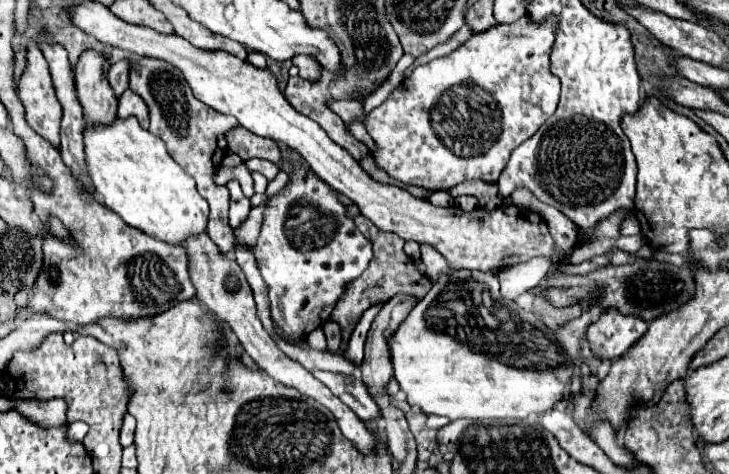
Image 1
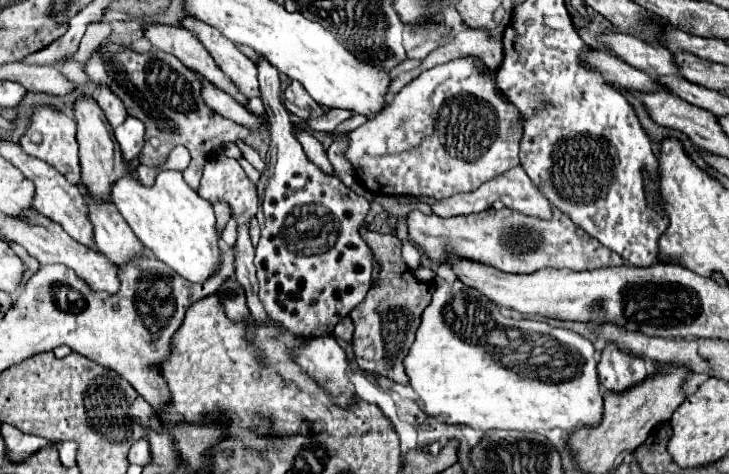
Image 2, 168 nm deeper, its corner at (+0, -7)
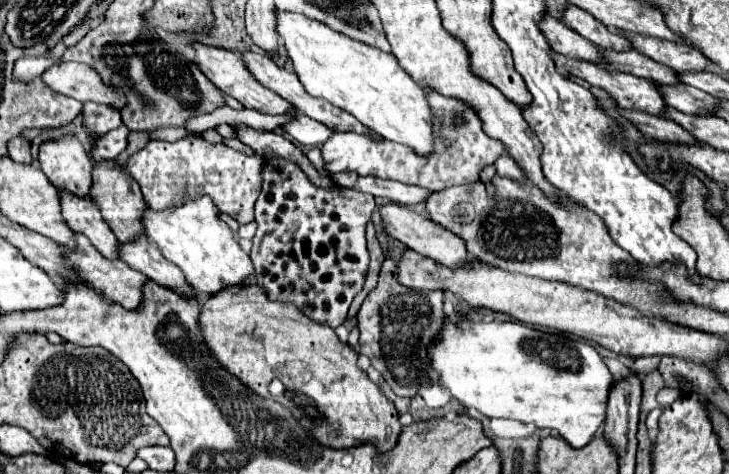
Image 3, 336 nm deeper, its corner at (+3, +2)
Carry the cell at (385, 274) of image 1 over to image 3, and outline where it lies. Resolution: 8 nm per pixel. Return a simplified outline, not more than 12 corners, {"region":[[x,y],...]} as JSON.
{"region":[[387,257],[359,313],[359,351],[393,393],[433,381],[443,291],[399,283]]}

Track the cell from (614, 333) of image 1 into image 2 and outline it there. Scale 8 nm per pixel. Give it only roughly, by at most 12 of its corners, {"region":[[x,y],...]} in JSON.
{"region":[[606,344],[598,374],[620,394],[646,378],[642,358]]}

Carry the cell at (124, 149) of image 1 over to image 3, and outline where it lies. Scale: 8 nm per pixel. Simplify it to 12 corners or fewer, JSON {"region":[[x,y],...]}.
{"region":[[209,195],[147,207],[147,239],[213,295],[253,273]]}

